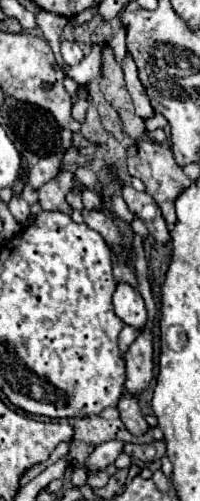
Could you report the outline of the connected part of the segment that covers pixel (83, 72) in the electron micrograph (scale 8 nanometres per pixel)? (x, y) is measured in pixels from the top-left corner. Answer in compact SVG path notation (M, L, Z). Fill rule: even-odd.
M97 43L91 47L91 53L87 57L81 59L81 63L77 63L77 67L69 67L67 63L63 63L61 67L65 69L65 73L77 81L77 85L81 87L87 87L89 89L89 83L99 75L101 71L101 49L103 49L103 43Z

